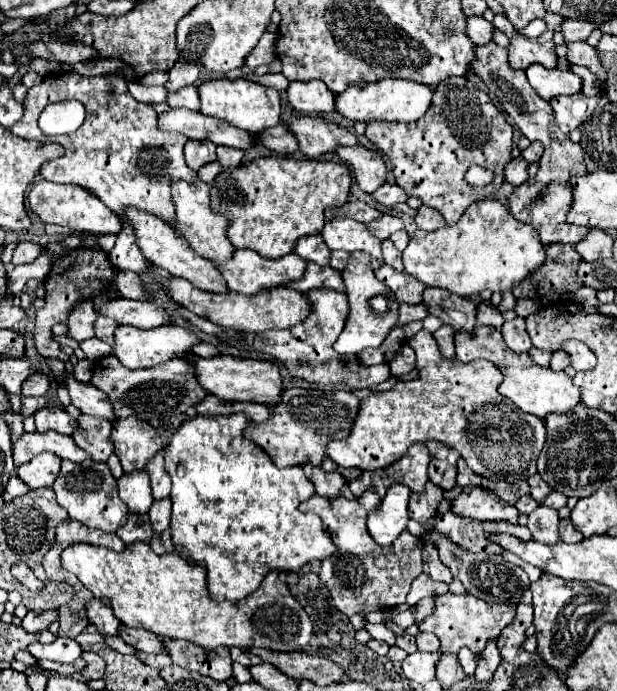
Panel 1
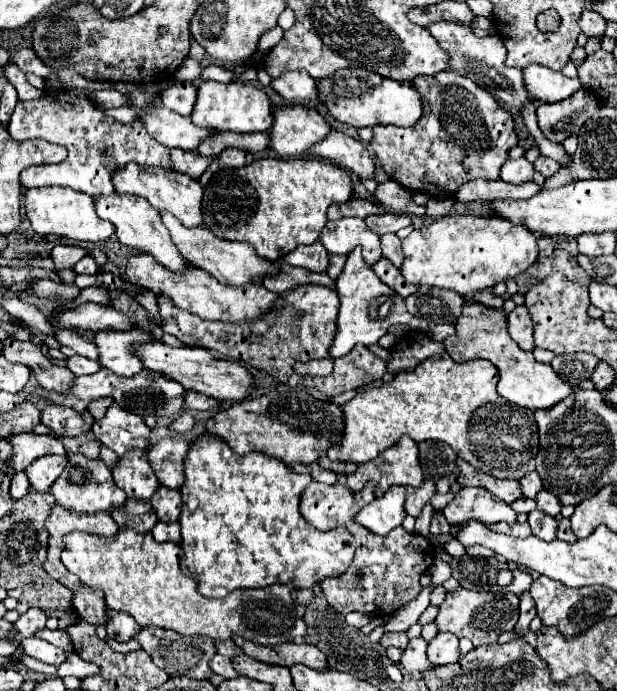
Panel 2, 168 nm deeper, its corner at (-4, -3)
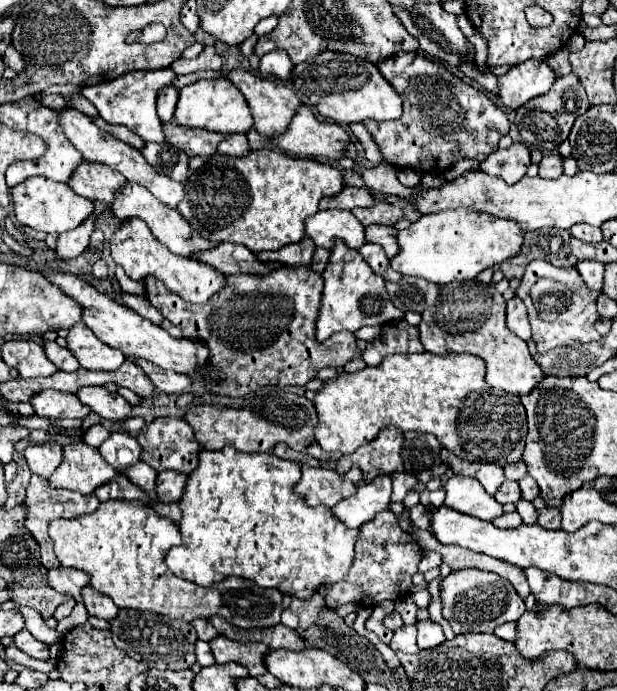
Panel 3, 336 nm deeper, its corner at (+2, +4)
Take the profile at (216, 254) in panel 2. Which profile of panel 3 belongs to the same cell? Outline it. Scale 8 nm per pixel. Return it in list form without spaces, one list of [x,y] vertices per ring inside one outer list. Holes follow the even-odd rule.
[[[127,182],[125,188],[121,188],[121,192],[117,192],[117,200],[113,200],[113,212],[111,216],[115,220],[123,220],[127,216],[137,216],[141,220],[147,222],[147,226],[151,228],[153,236],[165,244],[173,254],[179,254],[179,256],[191,256],[195,252],[201,252],[201,250],[207,250],[211,248],[211,242],[205,240],[201,234],[197,234],[195,230],[191,230],[189,222],[173,208],[161,204],[153,194],[149,194],[141,184],[133,184],[133,182]]]

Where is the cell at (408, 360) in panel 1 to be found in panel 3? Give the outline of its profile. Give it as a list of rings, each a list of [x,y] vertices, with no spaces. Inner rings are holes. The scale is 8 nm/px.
[[[405,320],[389,322],[381,326],[381,336],[367,342],[363,360],[367,366],[377,366],[389,354],[413,354],[423,352],[419,342],[419,330]]]

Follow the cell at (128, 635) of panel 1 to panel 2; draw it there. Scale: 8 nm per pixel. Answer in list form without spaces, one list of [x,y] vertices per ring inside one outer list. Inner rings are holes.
[[[109,611],[109,621],[107,621],[109,639],[125,643],[125,641],[131,641],[137,633],[139,633],[139,625],[127,613]]]

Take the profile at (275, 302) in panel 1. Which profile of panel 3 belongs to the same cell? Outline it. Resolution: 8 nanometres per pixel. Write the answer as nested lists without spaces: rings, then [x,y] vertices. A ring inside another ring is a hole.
[[[135,216],[125,218],[121,222],[121,226],[113,232],[111,236],[111,256],[115,260],[115,264],[123,266],[127,276],[133,280],[145,280],[145,276],[155,274],[159,280],[165,282],[165,286],[169,290],[173,290],[175,294],[179,294],[183,300],[187,302],[195,302],[195,304],[203,304],[207,302],[215,292],[219,292],[225,286],[225,276],[221,272],[217,272],[213,266],[185,258],[185,256],[177,256],[173,252],[169,252],[169,248],[165,248],[149,230],[149,226],[141,220],[137,220]]]

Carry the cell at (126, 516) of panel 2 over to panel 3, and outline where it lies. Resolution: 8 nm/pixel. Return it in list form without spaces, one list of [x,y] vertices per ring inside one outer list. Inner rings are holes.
[[[117,474],[113,482],[109,480],[109,484],[103,484],[101,488],[97,488],[95,496],[97,496],[101,502],[107,502],[107,500],[139,500],[139,502],[143,502],[143,504],[149,504],[149,496],[147,496],[141,488],[133,486],[133,484],[131,484],[125,476],[121,476],[121,474]]]

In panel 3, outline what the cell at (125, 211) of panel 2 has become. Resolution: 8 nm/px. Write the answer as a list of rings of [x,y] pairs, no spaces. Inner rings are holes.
[[[83,160],[81,168],[73,172],[67,184],[79,196],[85,196],[89,200],[105,200],[107,204],[111,204],[117,188],[121,188],[125,182],[127,180],[119,172],[105,168],[105,164],[93,164],[91,160]]]

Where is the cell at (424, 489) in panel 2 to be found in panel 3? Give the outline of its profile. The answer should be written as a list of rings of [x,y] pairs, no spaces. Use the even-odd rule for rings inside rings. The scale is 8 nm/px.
[[[397,472],[397,474],[391,474],[391,480],[393,480],[393,494],[391,494],[391,502],[403,502],[405,494],[409,490],[415,488],[417,484],[417,478],[411,476],[411,474],[405,474],[405,472]]]

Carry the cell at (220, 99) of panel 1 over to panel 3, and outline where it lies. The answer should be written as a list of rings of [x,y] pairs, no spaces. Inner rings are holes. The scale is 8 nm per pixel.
[[[227,78],[199,80],[191,86],[183,86],[179,90],[179,102],[177,102],[173,118],[175,118],[175,124],[179,126],[203,128],[203,130],[221,132],[221,134],[247,132],[253,126],[253,116],[243,94]]]

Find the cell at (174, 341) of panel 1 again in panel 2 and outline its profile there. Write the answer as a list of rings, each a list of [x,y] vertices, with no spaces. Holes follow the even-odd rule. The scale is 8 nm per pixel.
[[[97,331],[95,345],[99,349],[101,367],[131,377],[139,371],[143,371],[143,361],[131,351],[131,347],[137,347],[139,343],[149,343],[153,335],[149,331]]]

